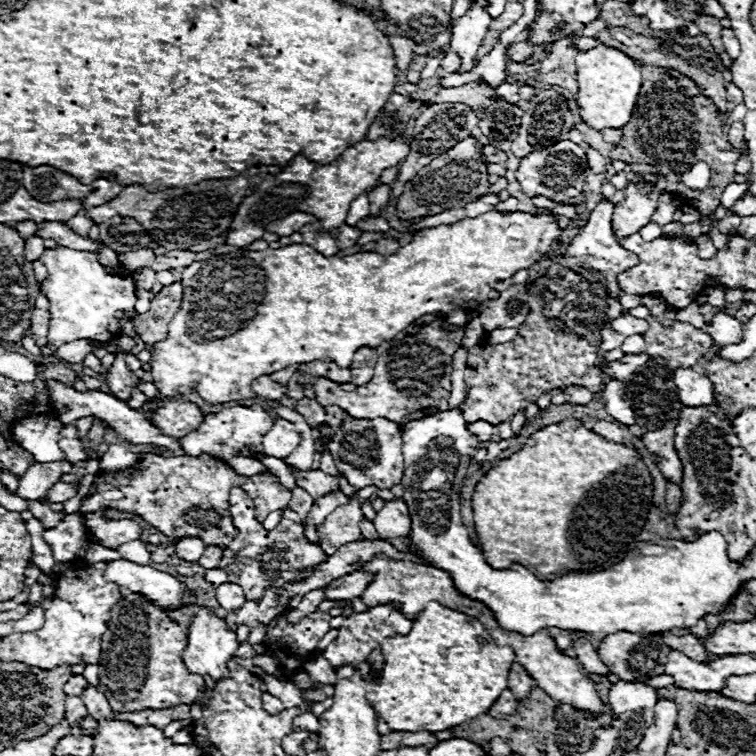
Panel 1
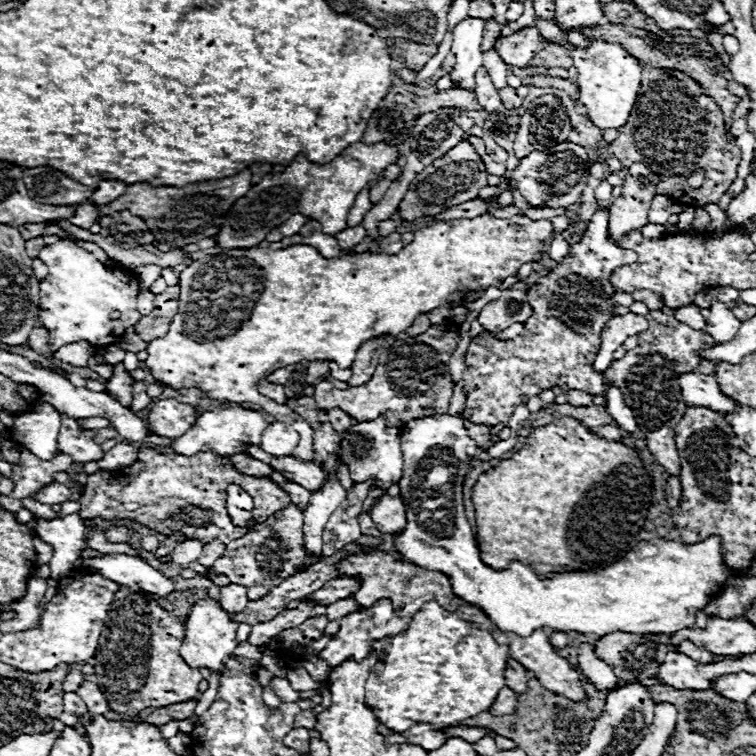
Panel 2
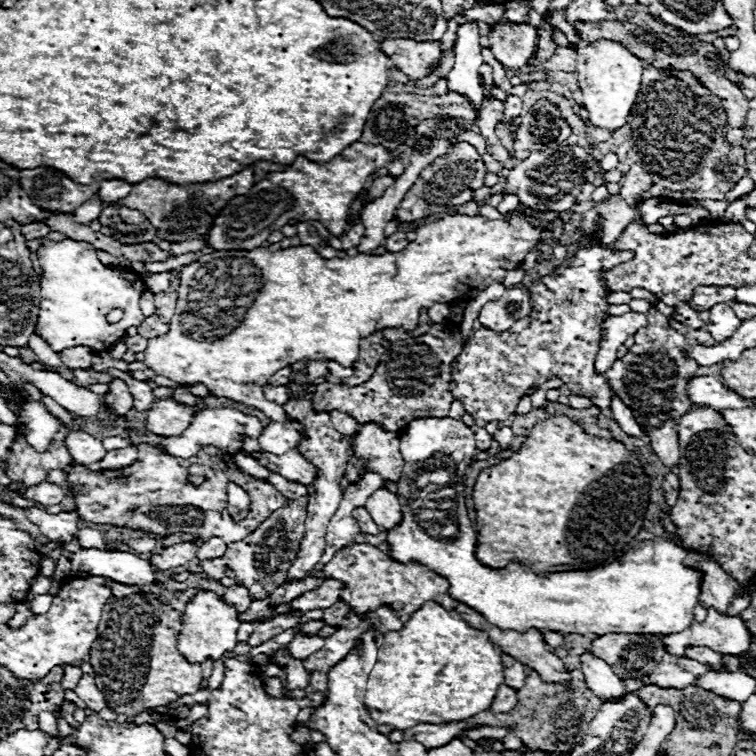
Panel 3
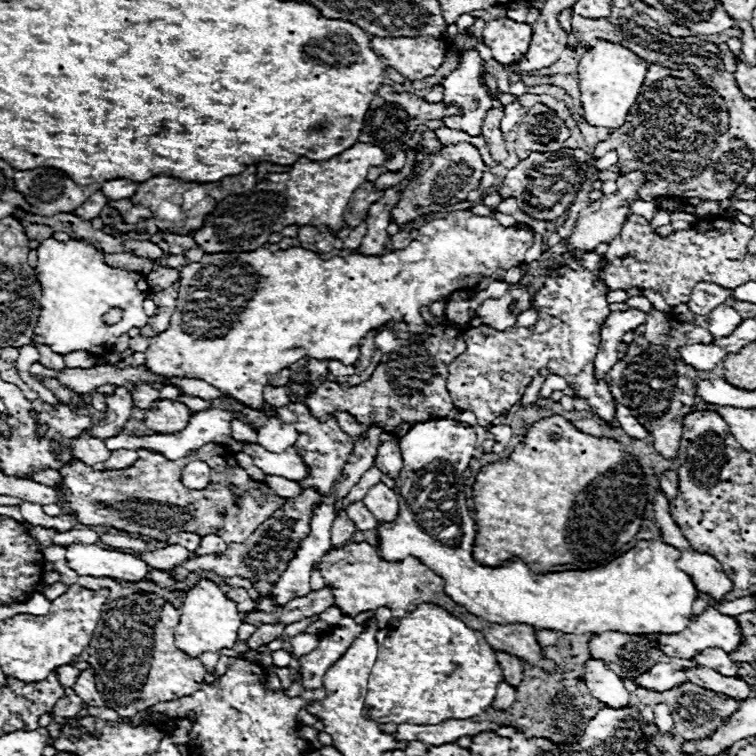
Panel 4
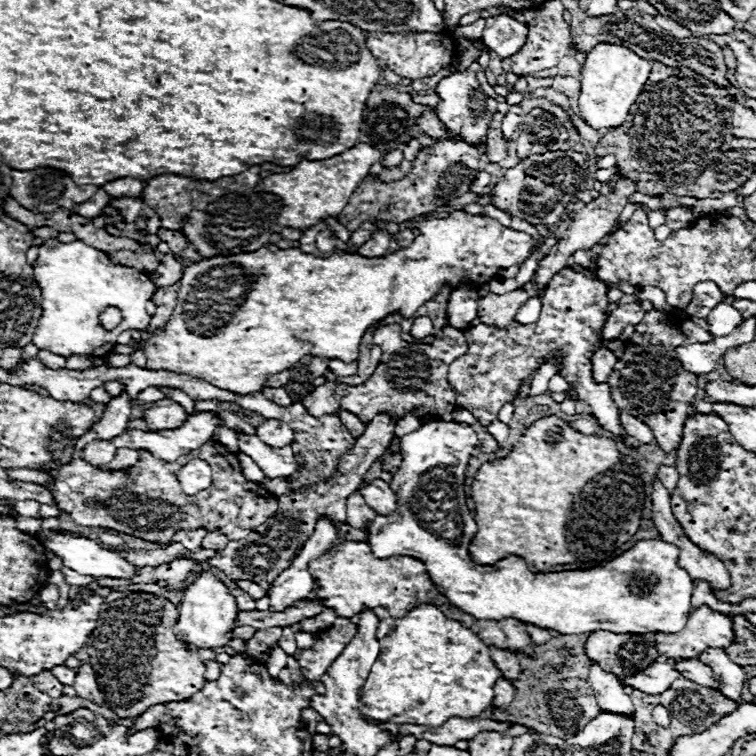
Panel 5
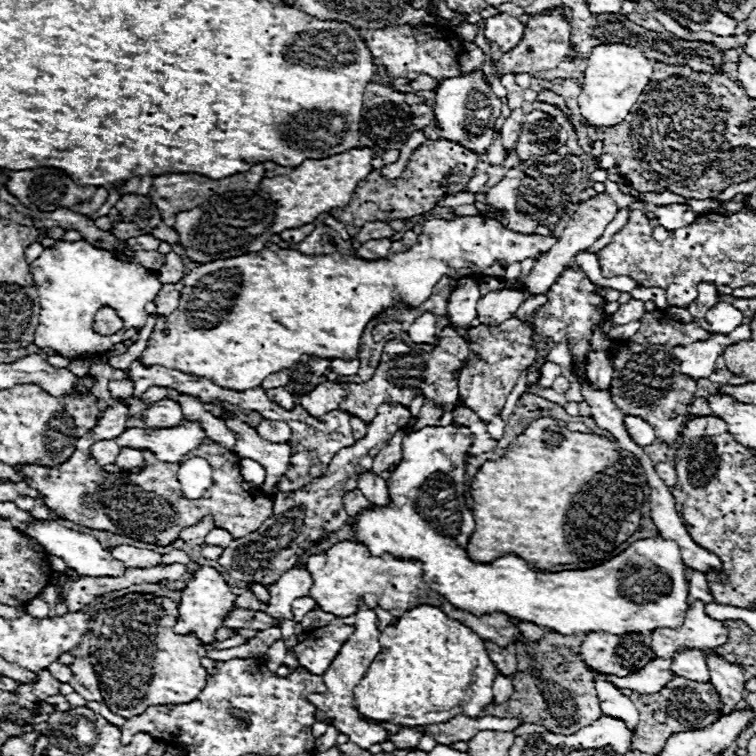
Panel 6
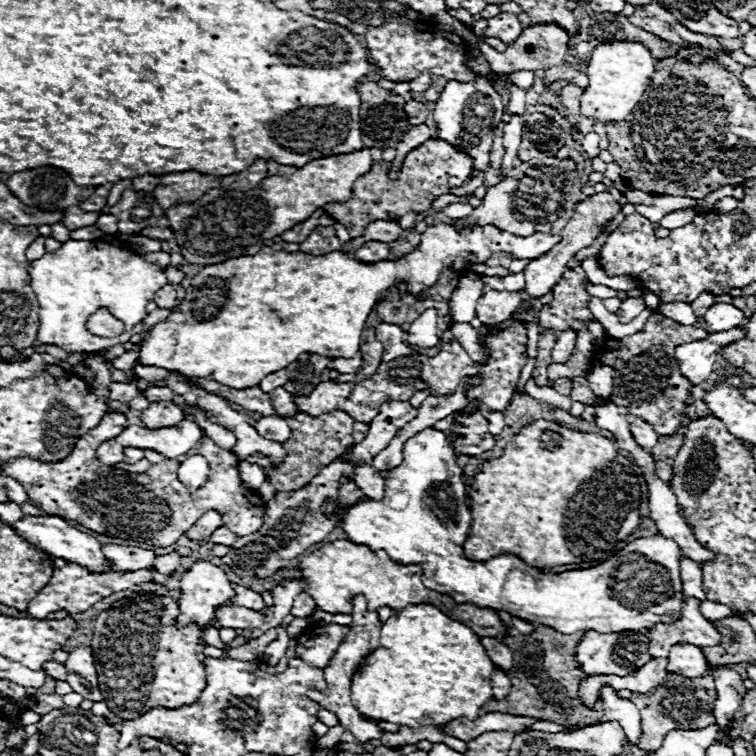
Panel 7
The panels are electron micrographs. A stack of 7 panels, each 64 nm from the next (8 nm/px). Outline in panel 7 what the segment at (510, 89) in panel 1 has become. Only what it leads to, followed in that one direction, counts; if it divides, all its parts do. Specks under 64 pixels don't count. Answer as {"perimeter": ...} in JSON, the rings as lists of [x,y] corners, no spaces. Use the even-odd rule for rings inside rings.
{"perimeter":[[[512,116],[510,122],[504,124],[504,162],[502,162],[502,170],[508,172],[514,168],[516,156],[518,156],[518,148],[520,148],[520,138],[522,138],[522,118],[520,116]]]}

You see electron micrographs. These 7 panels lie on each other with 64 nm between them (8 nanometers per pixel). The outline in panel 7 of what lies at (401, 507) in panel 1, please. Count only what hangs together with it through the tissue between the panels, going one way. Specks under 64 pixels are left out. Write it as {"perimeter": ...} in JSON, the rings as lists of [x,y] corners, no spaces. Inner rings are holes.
{"perimeter":[[[360,464],[356,468],[356,476],[354,476],[356,486],[370,498],[370,500],[382,500],[384,498],[384,478],[368,464]]]}

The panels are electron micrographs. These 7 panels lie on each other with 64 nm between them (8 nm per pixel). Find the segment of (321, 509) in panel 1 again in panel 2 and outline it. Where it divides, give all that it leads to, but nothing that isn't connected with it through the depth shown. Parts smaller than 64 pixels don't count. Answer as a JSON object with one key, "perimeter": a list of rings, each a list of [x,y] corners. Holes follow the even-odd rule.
{"perimeter":[[[330,474],[330,482],[324,484],[324,488],[320,488],[320,492],[312,494],[310,506],[304,512],[304,546],[308,548],[310,554],[320,556],[324,524],[344,498],[346,498],[346,490],[340,486],[340,482],[334,474]]]}

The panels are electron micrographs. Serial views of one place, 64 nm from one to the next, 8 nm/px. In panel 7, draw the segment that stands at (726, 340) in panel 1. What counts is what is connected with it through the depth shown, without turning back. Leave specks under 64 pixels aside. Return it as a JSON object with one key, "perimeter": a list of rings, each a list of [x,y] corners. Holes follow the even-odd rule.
{"perimeter":[[[720,302],[720,304],[714,304],[712,308],[708,308],[704,320],[708,324],[708,332],[724,332],[724,330],[730,330],[736,326],[744,326],[746,316],[736,306]]]}

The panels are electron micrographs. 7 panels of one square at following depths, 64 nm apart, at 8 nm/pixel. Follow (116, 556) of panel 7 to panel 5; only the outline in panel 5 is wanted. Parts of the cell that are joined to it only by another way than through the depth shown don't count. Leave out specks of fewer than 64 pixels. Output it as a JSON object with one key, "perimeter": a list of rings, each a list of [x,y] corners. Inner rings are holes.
{"perimeter":[[[168,544],[168,548],[160,548],[160,550],[122,550],[120,554],[128,560],[132,560],[132,564],[136,566],[162,566],[162,564],[170,564],[174,560],[180,558],[180,554],[184,554],[186,548],[182,544]]]}

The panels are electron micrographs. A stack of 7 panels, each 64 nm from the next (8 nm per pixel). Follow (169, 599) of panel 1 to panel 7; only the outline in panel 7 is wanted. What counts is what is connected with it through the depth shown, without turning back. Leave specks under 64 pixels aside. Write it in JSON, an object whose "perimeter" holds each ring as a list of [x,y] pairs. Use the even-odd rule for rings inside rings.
{"perimeter":[[[24,516],[20,522],[14,524],[16,532],[20,532],[20,536],[24,536],[26,540],[32,540],[32,544],[36,544],[36,548],[42,548],[44,552],[48,552],[52,558],[62,558],[70,564],[78,564],[82,568],[86,568],[88,572],[110,572],[110,564],[102,554],[100,542],[72,526],[68,526],[68,522],[60,516]]]}

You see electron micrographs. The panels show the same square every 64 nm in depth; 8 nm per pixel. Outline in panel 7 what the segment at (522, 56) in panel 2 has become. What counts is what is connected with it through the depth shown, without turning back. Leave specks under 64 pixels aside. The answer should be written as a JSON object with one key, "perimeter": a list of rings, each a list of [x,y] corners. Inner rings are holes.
{"perimeter":[[[502,12],[488,20],[488,28],[486,28],[488,38],[498,38],[504,44],[512,44],[520,34],[522,34],[522,26],[514,14]]]}

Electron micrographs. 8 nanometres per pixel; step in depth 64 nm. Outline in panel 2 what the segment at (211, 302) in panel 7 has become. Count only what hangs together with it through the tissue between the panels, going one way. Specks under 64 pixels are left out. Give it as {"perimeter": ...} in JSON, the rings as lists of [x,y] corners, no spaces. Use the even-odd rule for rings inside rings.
{"perimeter":[[[482,214],[426,226],[416,232],[410,244],[392,256],[362,252],[322,260],[320,252],[308,244],[294,244],[282,250],[226,250],[216,256],[204,256],[180,272],[178,312],[170,322],[168,334],[148,344],[146,366],[154,380],[168,388],[198,388],[208,398],[220,402],[254,402],[276,420],[294,424],[304,418],[290,406],[264,398],[256,388],[262,378],[302,360],[332,360],[340,368],[350,368],[362,342],[384,334],[396,336],[410,328],[418,314],[426,314],[434,308],[454,308],[478,300],[488,286],[514,276],[522,264],[532,262],[536,254],[544,252],[550,236],[554,236],[550,220],[530,220],[524,214],[512,218]]]}

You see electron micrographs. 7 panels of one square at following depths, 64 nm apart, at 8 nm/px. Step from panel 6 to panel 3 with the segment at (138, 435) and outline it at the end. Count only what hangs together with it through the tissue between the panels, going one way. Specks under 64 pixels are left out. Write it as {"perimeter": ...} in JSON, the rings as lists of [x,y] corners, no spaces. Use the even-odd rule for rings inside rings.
{"perimeter":[[[204,408],[204,410],[196,412],[190,428],[184,430],[182,436],[162,438],[160,446],[176,458],[190,458],[190,456],[198,454],[198,450],[202,450],[204,446],[216,446],[222,452],[236,454],[236,452],[242,450],[244,438],[258,438],[262,430],[264,430],[262,422],[252,414],[244,414],[236,408]],[[110,436],[110,438],[104,438],[102,444],[104,444],[106,452],[108,452],[108,450],[116,450],[116,448],[132,446],[132,440],[130,440],[130,438],[122,438],[122,436]]]}

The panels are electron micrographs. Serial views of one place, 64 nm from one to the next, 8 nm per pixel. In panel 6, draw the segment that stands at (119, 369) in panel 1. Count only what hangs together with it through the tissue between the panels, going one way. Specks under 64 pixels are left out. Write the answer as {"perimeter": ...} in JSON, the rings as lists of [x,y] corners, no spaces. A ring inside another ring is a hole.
{"perimeter":[[[118,400],[116,404],[108,406],[102,412],[98,424],[76,442],[74,454],[64,464],[56,468],[18,466],[18,470],[26,474],[28,486],[44,494],[44,504],[50,510],[54,510],[58,516],[92,530],[108,530],[112,534],[130,536],[158,546],[172,544],[178,538],[180,530],[188,526],[196,526],[204,516],[212,516],[214,526],[224,528],[226,532],[230,532],[232,538],[244,538],[246,534],[260,528],[260,524],[266,518],[272,516],[274,502],[260,488],[254,490],[254,486],[242,478],[238,468],[240,458],[212,440],[204,440],[200,448],[194,448],[182,458],[182,462],[194,456],[210,460],[212,486],[196,500],[186,498],[178,484],[176,472],[180,464],[160,462],[149,450],[142,450],[145,466],[139,473],[106,472],[100,464],[92,460],[88,448],[96,440],[120,436],[126,430],[126,420],[128,420],[128,406],[124,404],[124,400]]]}

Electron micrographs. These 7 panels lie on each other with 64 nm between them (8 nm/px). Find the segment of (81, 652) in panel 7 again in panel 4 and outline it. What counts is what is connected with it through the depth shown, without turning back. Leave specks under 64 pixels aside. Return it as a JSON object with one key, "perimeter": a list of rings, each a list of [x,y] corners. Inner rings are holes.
{"perimeter":[[[82,672],[74,684],[74,692],[76,696],[80,696],[88,706],[106,706],[102,694],[96,690],[96,682],[94,682],[94,674],[92,672]]]}

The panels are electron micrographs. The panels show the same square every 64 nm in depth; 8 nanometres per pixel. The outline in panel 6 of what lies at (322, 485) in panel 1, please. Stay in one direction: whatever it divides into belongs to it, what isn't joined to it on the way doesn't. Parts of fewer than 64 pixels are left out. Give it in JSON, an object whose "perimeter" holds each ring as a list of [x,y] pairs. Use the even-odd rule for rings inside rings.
{"perimeter":[[[238,416],[232,420],[226,420],[226,424],[236,432],[236,445],[234,453],[239,458],[252,458],[266,470],[266,480],[262,484],[264,492],[272,496],[272,486],[278,482],[278,478],[290,468],[290,446],[288,444],[268,444],[262,440],[254,428],[244,424]]]}

